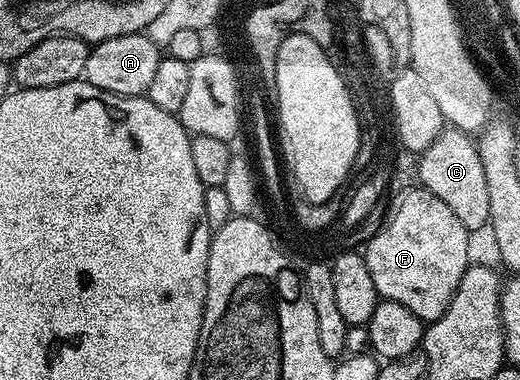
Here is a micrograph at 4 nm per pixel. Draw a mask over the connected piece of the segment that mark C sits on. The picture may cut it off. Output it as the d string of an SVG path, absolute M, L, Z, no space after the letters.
M448 126L421 152L417 159L419 165L418 182L429 193L441 197L449 209L457 216L457 221L465 225L468 233L475 233L488 226L489 181L485 181L485 165L479 156L476 140L458 127Z

